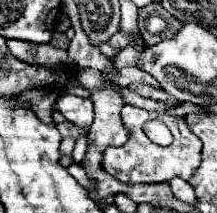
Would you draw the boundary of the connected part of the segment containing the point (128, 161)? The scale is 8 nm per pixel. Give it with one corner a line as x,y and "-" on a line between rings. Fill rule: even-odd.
129,104
129,110
125,106
125,112
131,114
131,130
129,130
129,140
119,146
119,148
107,148
103,154
103,168
115,176
119,182
125,184
153,184
153,182
169,182
173,176
181,176
181,178
191,178
193,172
197,170
199,162
201,162
201,140
189,130
189,126
185,124
185,118
181,116
169,116
163,112
147,112
141,108
135,108
-
149,120
159,120
165,126
169,126
171,134
173,134
173,144
171,146
157,146
153,144
145,132
143,132
143,124

